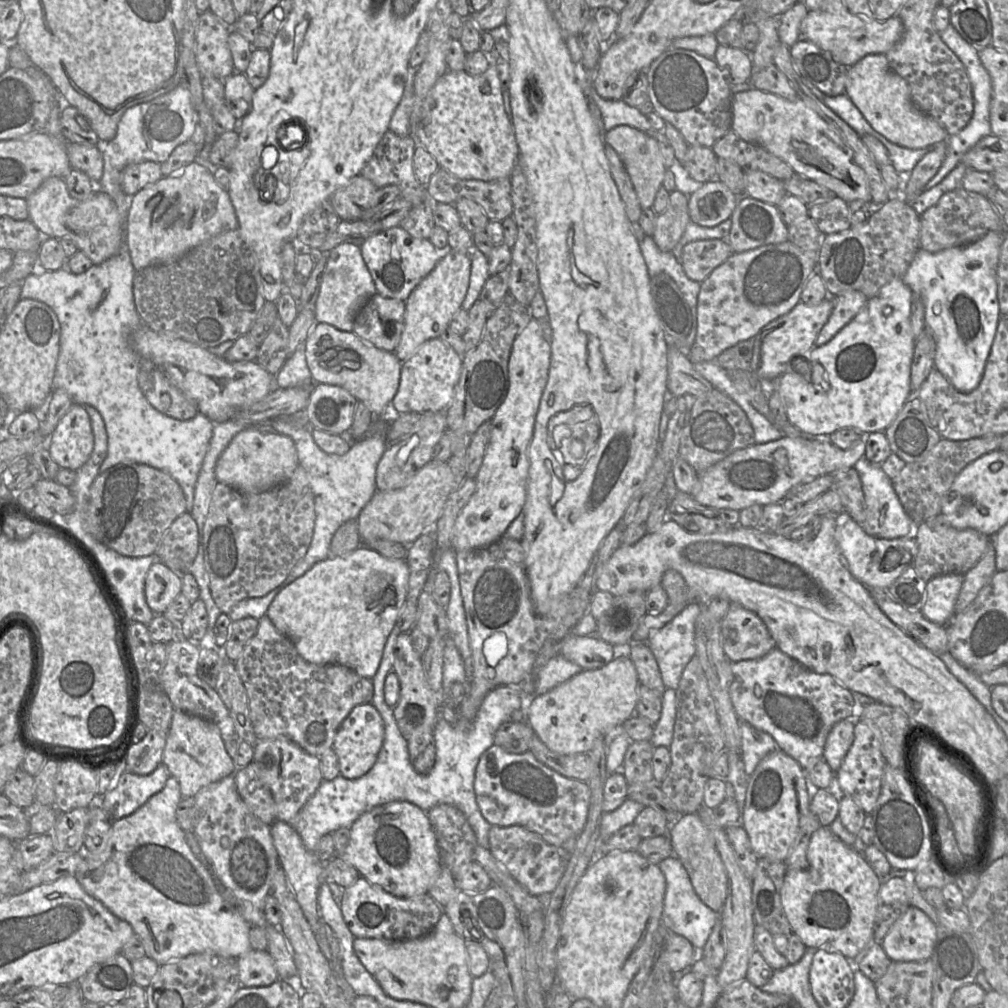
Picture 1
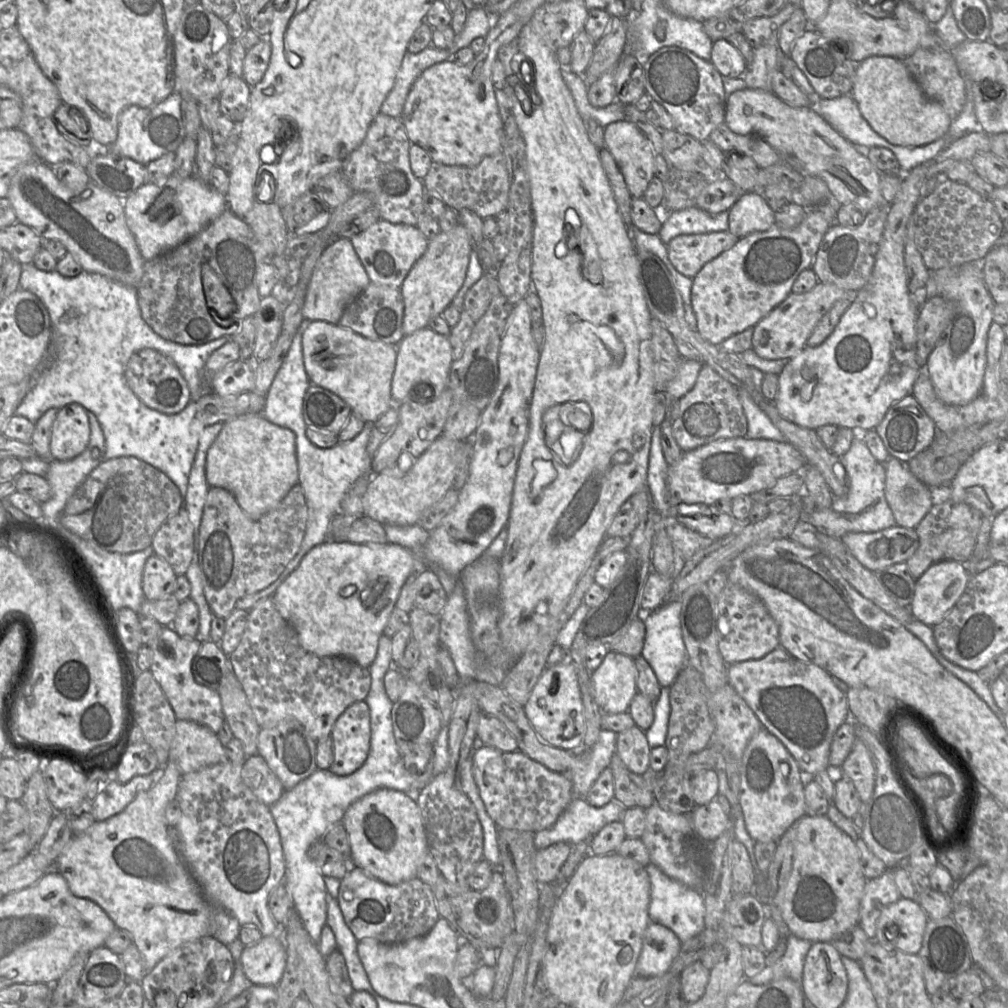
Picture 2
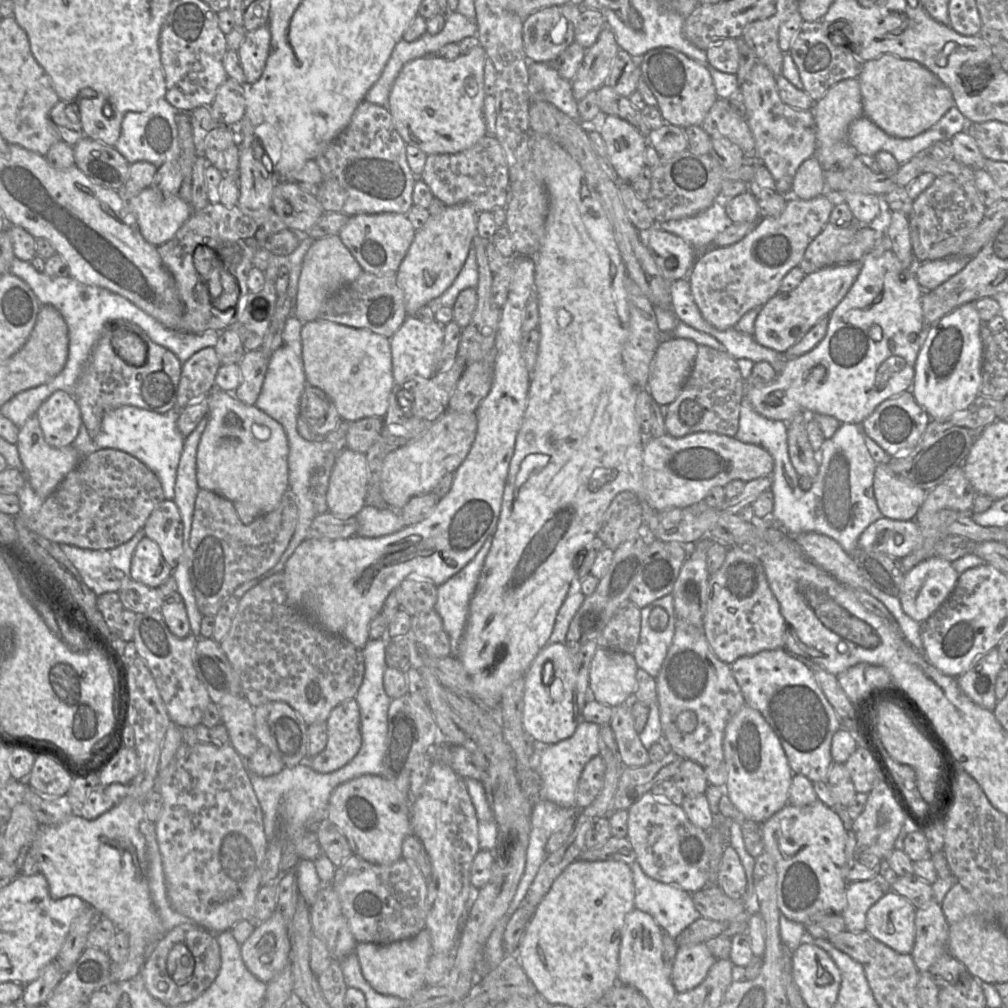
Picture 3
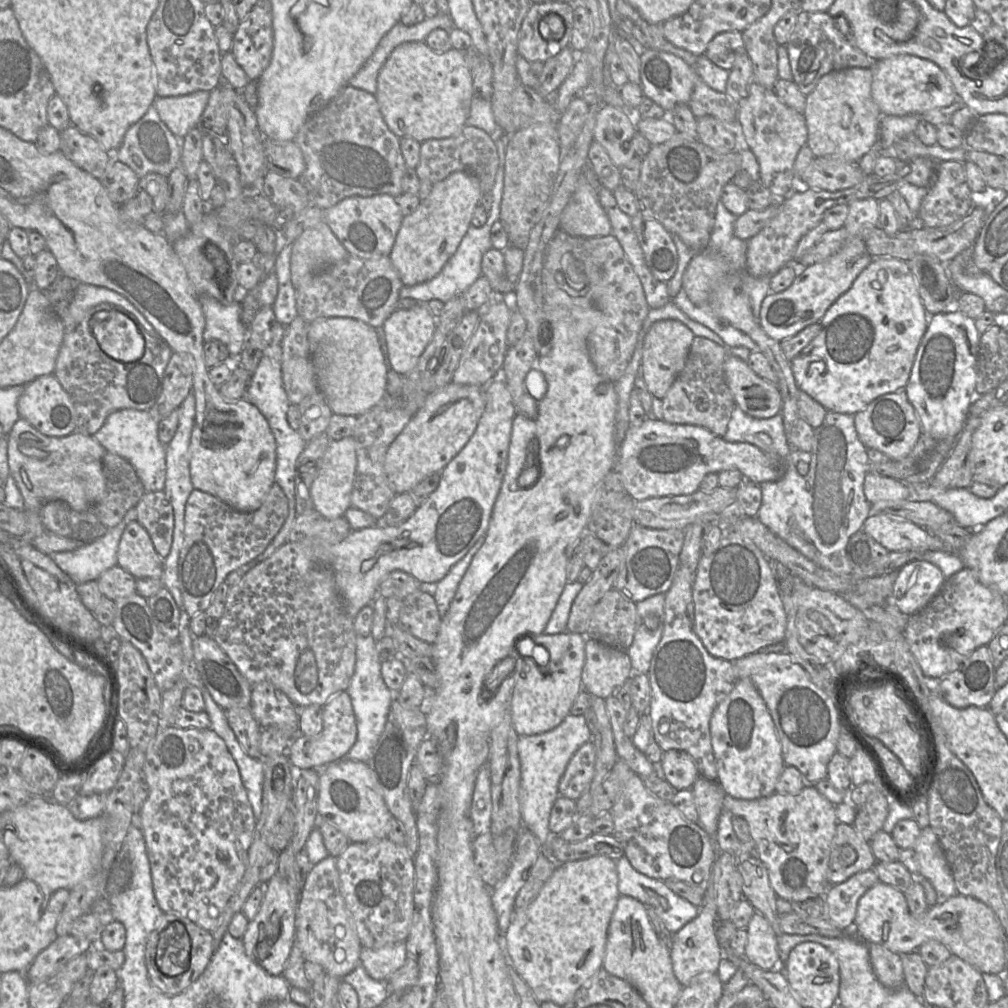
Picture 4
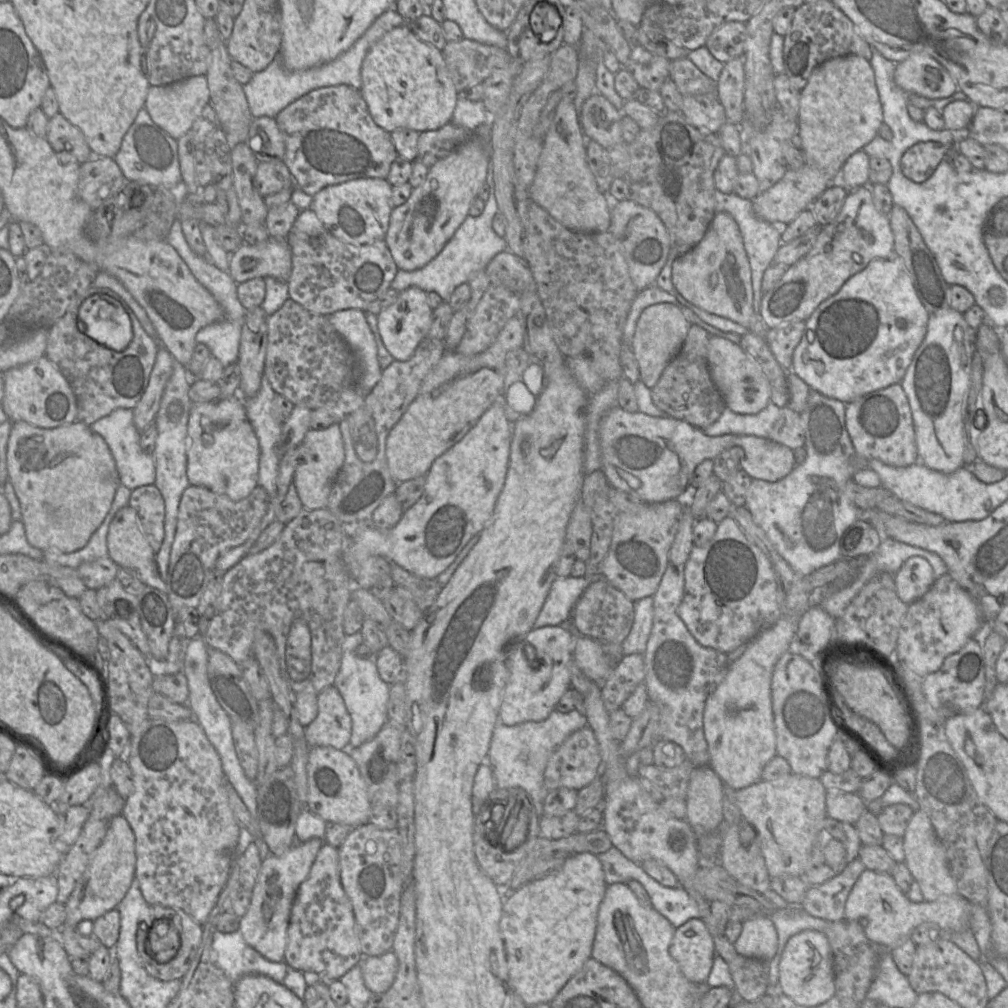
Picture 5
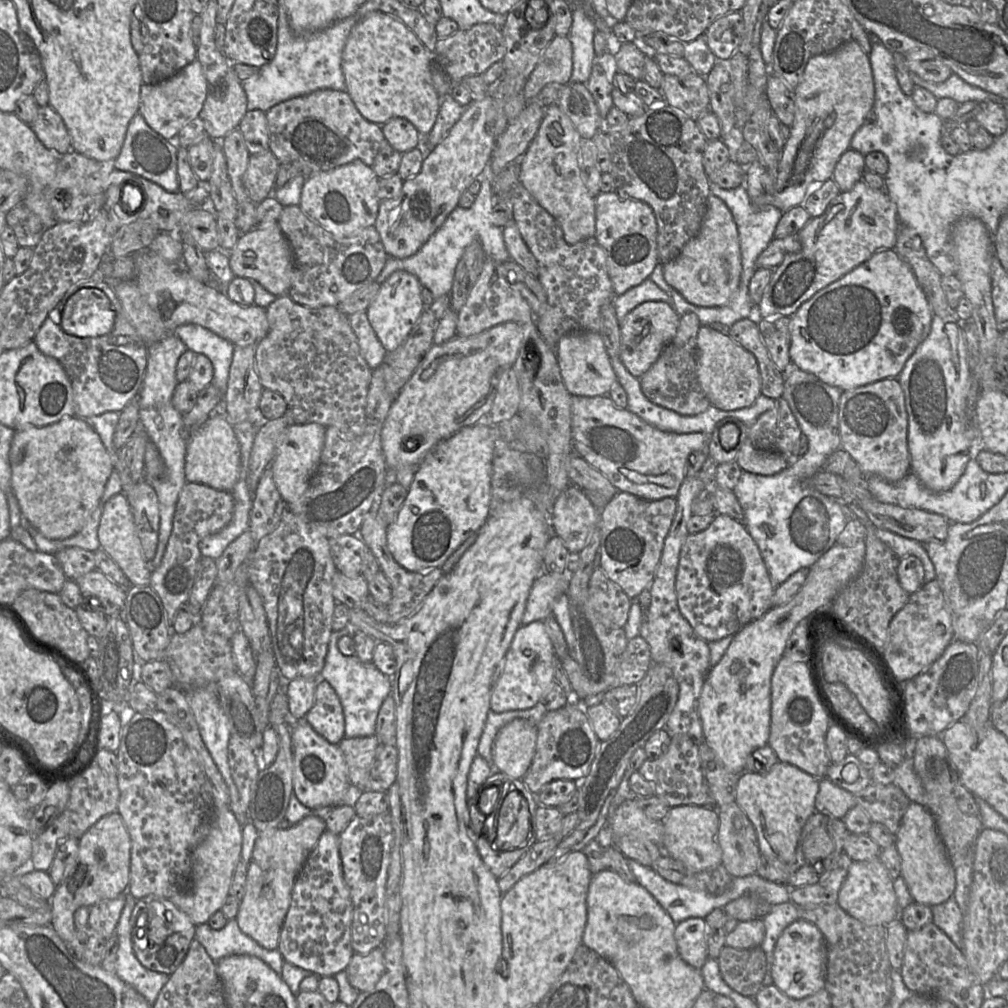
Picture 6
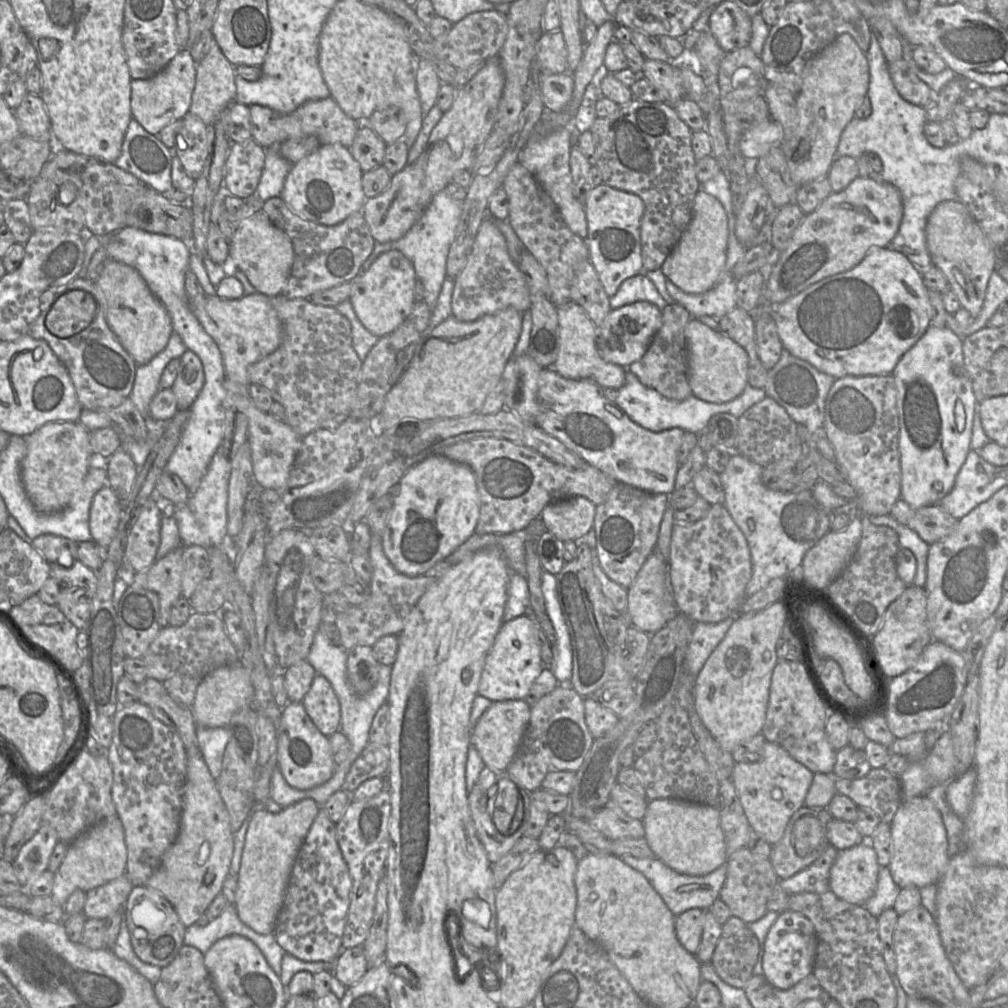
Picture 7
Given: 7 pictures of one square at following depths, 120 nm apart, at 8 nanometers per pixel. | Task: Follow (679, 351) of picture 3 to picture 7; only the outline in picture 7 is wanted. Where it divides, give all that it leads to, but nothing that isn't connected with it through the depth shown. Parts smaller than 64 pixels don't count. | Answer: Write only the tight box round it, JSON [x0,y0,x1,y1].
[596,301,662,369]

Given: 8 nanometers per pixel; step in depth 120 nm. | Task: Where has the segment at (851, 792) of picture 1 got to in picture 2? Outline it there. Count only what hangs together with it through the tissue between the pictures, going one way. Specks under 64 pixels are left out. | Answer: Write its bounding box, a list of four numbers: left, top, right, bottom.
[841,740,875,804]

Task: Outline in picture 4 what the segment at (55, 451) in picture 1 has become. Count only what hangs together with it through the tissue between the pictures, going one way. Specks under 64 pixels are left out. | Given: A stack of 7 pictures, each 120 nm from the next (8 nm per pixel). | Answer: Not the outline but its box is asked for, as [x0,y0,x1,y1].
[17,374,78,437]

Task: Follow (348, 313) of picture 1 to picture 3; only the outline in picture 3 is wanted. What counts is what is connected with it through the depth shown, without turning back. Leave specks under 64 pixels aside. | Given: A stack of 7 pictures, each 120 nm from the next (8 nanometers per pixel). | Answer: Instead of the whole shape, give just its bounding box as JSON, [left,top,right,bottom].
[294,235,362,324]

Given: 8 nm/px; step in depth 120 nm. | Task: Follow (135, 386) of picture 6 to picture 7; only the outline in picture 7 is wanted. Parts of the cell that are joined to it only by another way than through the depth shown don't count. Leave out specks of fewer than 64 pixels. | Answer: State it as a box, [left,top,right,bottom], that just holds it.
[29,276,138,410]

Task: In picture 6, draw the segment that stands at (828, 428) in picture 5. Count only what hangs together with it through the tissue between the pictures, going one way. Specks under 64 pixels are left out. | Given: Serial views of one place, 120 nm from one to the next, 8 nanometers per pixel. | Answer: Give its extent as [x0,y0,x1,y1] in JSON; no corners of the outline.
[732,361,848,587]

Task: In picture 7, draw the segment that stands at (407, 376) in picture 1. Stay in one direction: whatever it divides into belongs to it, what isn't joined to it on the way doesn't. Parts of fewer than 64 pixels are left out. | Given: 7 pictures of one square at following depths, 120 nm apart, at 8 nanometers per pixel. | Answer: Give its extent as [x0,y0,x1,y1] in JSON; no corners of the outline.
[347,250,416,338]

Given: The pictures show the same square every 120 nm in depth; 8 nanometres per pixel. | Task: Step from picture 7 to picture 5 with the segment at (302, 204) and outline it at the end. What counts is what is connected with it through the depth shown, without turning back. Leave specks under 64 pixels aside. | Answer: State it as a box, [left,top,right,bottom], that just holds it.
[310,178,392,245]

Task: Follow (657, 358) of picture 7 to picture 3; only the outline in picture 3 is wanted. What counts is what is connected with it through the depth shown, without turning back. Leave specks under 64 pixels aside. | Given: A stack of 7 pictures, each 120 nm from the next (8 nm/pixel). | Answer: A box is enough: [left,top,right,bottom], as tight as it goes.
[666,345,746,438]

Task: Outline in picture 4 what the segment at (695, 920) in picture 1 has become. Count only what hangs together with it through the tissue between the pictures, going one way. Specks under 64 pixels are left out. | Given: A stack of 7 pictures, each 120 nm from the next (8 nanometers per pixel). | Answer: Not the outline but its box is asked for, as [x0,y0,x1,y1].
[616,855,699,935]

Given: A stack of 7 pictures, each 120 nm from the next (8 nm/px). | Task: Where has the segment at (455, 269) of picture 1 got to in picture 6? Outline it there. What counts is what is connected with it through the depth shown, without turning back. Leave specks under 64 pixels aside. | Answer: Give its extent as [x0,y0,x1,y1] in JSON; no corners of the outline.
[374,94,495,259]

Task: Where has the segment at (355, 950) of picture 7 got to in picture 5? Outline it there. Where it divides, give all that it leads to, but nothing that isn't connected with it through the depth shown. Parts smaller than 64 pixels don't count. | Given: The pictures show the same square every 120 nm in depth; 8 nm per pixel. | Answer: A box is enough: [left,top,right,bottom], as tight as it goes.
[358,951,399,994]

